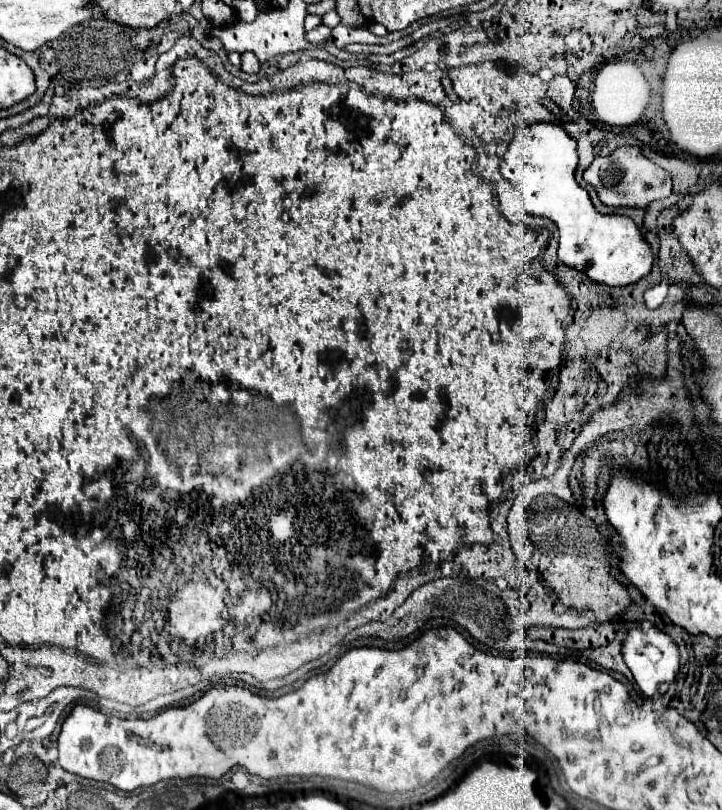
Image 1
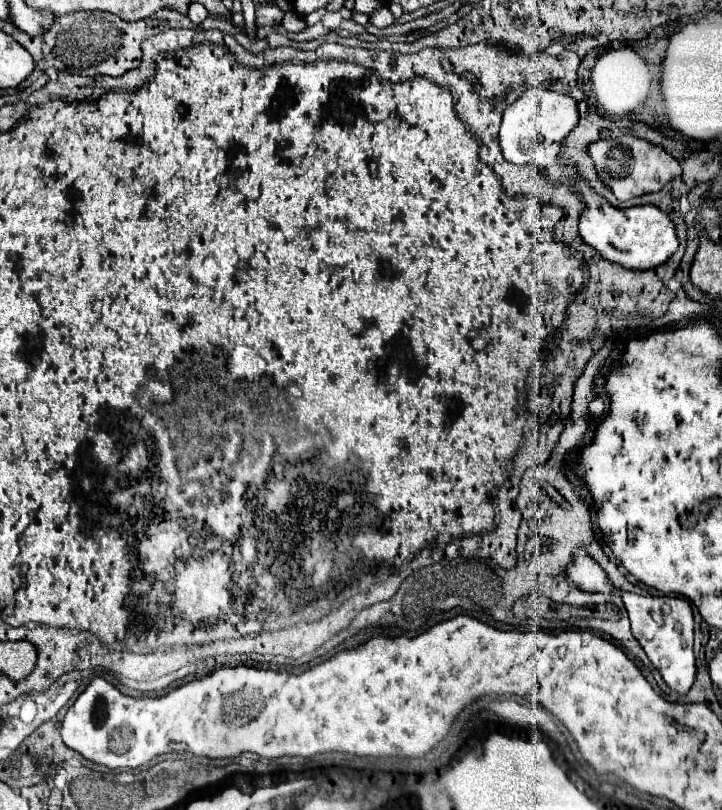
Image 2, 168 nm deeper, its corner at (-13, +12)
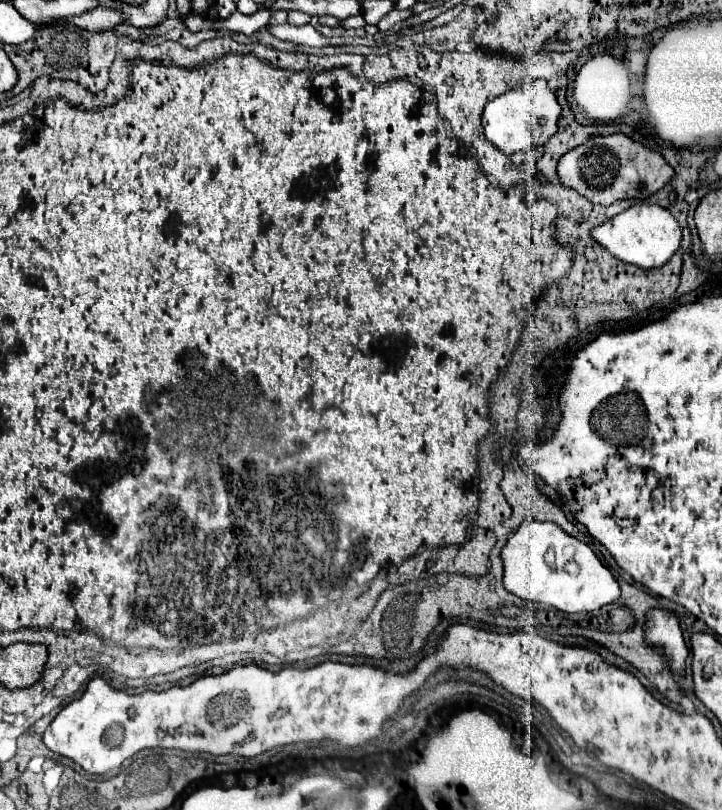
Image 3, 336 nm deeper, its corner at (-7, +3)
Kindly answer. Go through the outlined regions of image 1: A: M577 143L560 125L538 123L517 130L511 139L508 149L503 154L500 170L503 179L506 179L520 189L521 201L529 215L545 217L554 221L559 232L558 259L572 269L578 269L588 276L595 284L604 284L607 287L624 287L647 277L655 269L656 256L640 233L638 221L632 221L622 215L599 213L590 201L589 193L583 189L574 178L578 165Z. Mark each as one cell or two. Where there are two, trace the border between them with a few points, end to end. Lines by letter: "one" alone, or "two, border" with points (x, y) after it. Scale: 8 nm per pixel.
A: one

